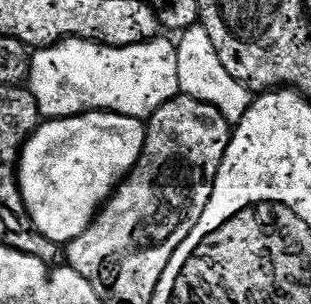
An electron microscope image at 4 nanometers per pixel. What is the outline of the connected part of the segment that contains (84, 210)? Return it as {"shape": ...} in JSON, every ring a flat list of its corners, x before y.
{"shape":[[97,111,95,113,79,113,76,117,57,117,45,120,40,128,32,134,32,138,24,144,24,152,20,154,20,190,22,191,22,199,26,203,28,214,34,223,34,227,39,233,62,247,67,246,68,242,78,239,78,235,82,235,82,231,86,231,86,227,90,227,90,223,96,218,96,214,104,208,108,198,116,192,117,185,132,172,132,168,136,166,144,150,145,139,146,125,139,117,127,117,117,113]]}

